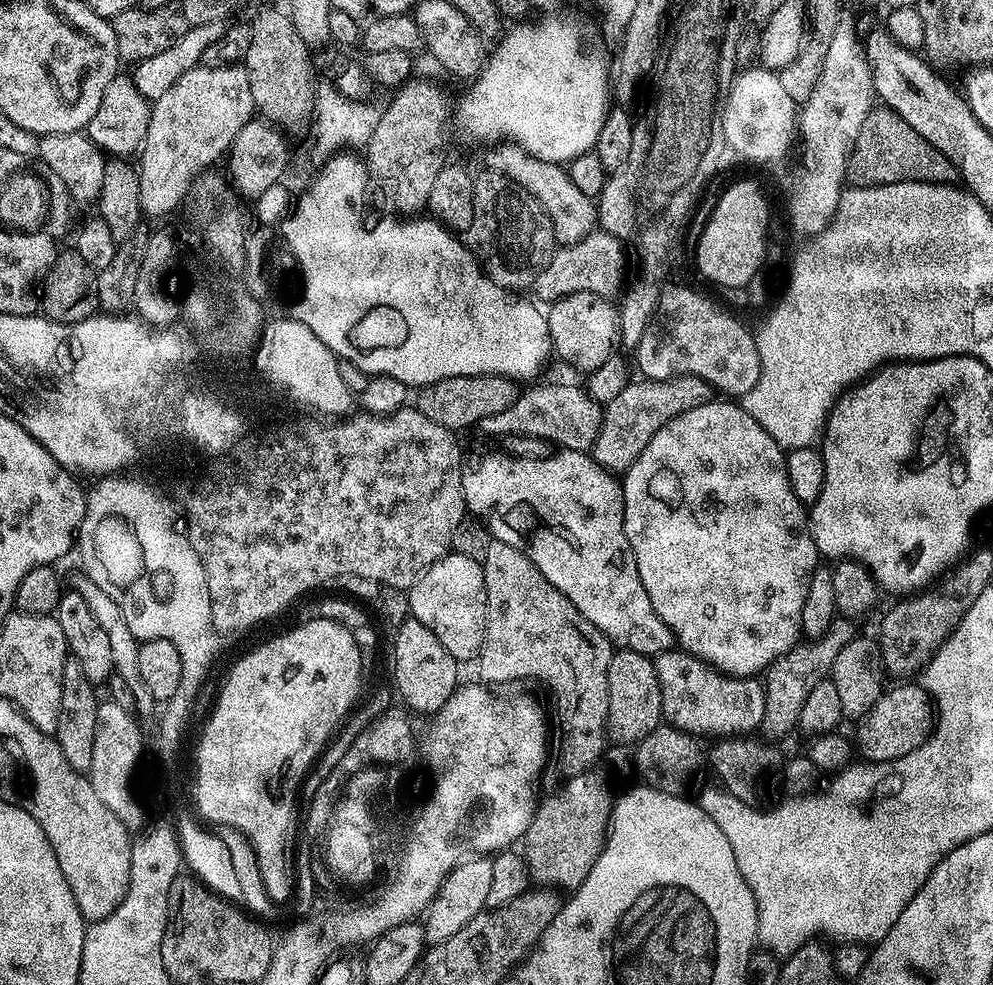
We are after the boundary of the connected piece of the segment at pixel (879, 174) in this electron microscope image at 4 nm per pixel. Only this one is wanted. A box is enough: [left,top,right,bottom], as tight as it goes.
[850,106,961,188]

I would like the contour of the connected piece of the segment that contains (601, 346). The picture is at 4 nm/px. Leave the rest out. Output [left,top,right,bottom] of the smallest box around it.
[547,292,620,374]

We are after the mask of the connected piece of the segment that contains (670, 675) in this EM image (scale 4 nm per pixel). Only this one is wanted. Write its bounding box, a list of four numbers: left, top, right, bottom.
[655,650,766,738]

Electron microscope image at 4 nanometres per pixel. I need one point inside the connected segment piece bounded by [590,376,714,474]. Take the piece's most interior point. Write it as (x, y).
(627, 423)

